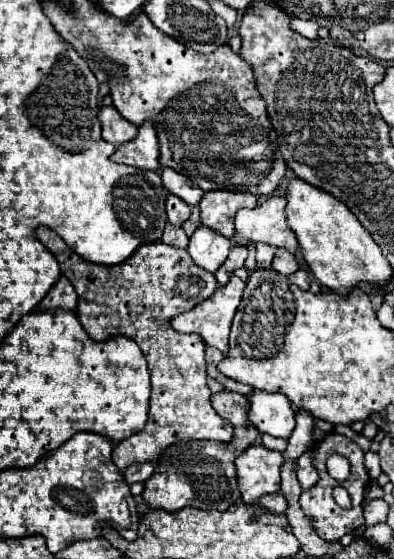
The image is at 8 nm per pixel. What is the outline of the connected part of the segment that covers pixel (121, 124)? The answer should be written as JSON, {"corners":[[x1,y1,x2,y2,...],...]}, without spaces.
{"corners":[[110,96,104,98,98,118,102,124,102,138,116,144,116,146,132,140,138,134,138,128,132,122,128,122,126,118,122,118,120,112,114,108]]}

